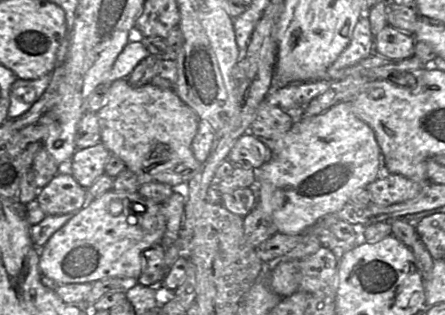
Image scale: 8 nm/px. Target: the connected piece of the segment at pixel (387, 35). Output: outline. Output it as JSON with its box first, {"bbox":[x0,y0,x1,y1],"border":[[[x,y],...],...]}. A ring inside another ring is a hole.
{"bbox":[375,25,415,59],"border":[[[386,25],[375,36],[375,52],[389,59],[407,59],[414,56],[415,37],[391,25]]]}

